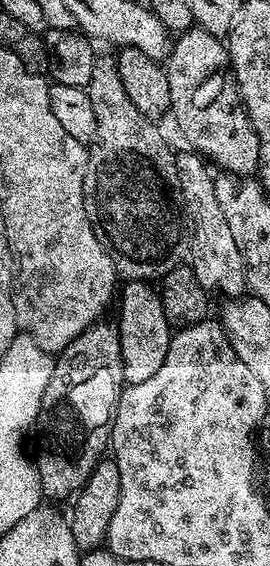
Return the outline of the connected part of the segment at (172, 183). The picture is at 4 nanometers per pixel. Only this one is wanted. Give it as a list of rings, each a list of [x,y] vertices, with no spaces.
[[[101,53],[94,64],[94,76],[86,88],[90,96],[90,104],[94,104],[94,120],[96,121],[96,134],[92,137],[88,152],[88,163],[86,164],[86,176],[84,177],[84,207],[86,216],[90,220],[90,228],[100,238],[100,243],[108,250],[110,260],[114,264],[117,275],[121,279],[133,282],[152,282],[164,277],[166,272],[170,272],[174,267],[181,265],[185,261],[190,250],[190,230],[186,225],[186,215],[184,213],[184,200],[180,196],[180,181],[176,171],[176,154],[168,147],[168,142],[164,139],[164,134],[159,130],[157,123],[153,119],[142,116],[138,108],[134,108],[130,98],[126,96],[126,90],[122,88],[122,76],[118,76],[115,57],[110,53]]]

